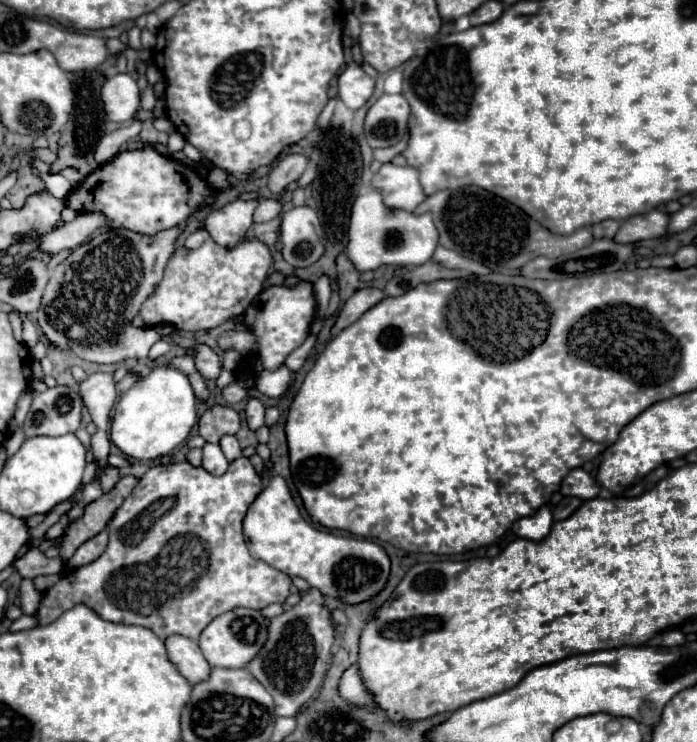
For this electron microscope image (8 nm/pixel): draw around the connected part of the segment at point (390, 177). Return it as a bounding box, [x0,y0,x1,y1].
[372,165,428,211]

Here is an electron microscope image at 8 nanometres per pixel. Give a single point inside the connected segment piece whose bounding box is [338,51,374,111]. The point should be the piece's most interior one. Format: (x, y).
(355, 87)

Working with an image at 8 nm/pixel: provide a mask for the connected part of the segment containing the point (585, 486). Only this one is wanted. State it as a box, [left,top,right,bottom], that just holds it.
[560,469,600,499]

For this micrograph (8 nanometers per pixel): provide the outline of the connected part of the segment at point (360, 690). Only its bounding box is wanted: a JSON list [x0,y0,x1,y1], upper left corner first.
[340,667,368,705]

